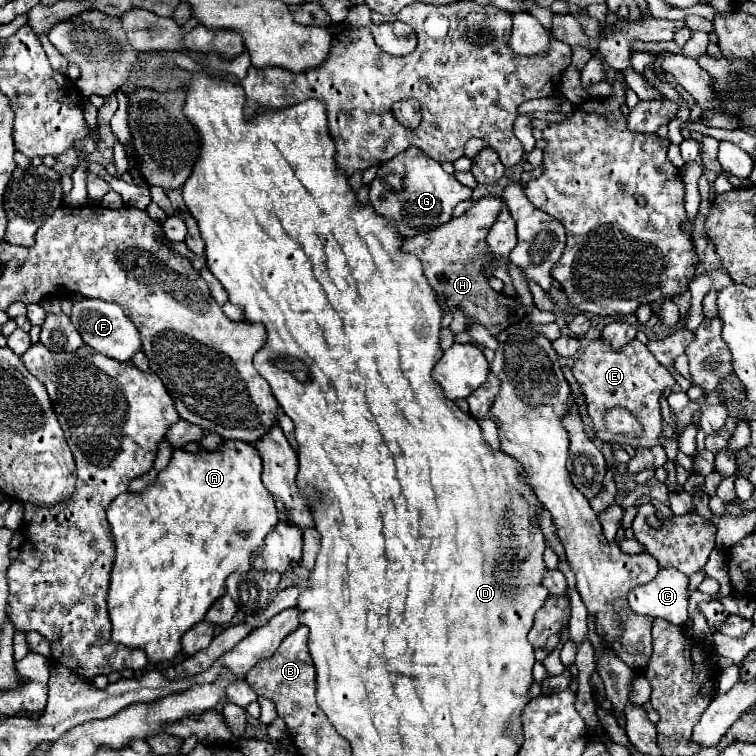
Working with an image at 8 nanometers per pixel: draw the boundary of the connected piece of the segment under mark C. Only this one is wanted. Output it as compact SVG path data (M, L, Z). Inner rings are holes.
M660 568L656 578L628 594L630 608L636 614L664 618L670 624L686 624L690 580L676 568Z

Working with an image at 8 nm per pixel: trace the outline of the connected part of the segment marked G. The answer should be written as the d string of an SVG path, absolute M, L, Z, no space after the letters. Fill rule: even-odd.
M408 150L406 154L398 154L390 162L382 164L370 184L372 208L382 218L396 220L396 230L404 238L412 238L446 224L452 218L456 204L470 198L472 188L462 186L452 174L446 174L436 160L420 154L418 150Z

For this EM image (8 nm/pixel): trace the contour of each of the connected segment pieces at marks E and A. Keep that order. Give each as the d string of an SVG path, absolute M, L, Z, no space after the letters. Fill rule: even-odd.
M602 338L590 342L586 346L586 350L578 356L574 368L572 368L576 380L580 382L584 396L586 396L586 404L588 404L588 414L594 422L596 434L600 440L606 440L612 445L630 444L630 446L658 446L658 436L662 432L662 416L660 416L660 396L668 386L674 386L674 378L668 374L668 370L664 370L664 366L660 366L656 362L656 358L650 354L650 350L646 348L646 344L632 340L622 354L616 354L614 350L608 350L608 342L604 342ZM614 406L624 406L626 410L630 410L638 422L642 424L642 434L638 436L620 436L620 434L612 434L606 430L604 424L604 412L608 408Z
M222 440L220 448L214 452L186 452L182 448L176 448L172 452L170 464L158 472L156 482L152 482L152 486L144 488L142 492L124 492L120 496L116 496L112 500L112 504L108 506L108 522L112 526L112 534L114 534L114 542L116 542L116 560L112 566L112 578L110 578L110 592L108 592L108 612L110 612L110 620L112 620L112 640L118 644L124 644L128 648L142 648L148 654L148 660L152 664L158 662L170 662L180 654L180 638L184 636L186 630L190 630L194 624L202 622L208 608L226 594L226 578L236 572L240 566L248 566L248 570L252 568L250 560L252 556L258 552L262 552L264 546L264 538L276 528L278 524L278 510L274 506L274 498L272 494L268 494L268 490L264 490L262 482L260 482L260 470L262 470L262 462L260 456L256 452L256 448L252 444L246 442L232 442L232 440Z

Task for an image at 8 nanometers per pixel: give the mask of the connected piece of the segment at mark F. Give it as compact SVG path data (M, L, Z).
M82 298L82 300L74 302L70 320L72 320L74 328L80 332L84 344L88 344L90 348L94 348L96 352L100 352L108 358L128 362L134 356L134 352L140 350L140 336L138 336L136 326L132 326L130 318L126 318L124 312L120 310L120 306L116 306L112 302L104 302L104 300L96 300L96 298Z

